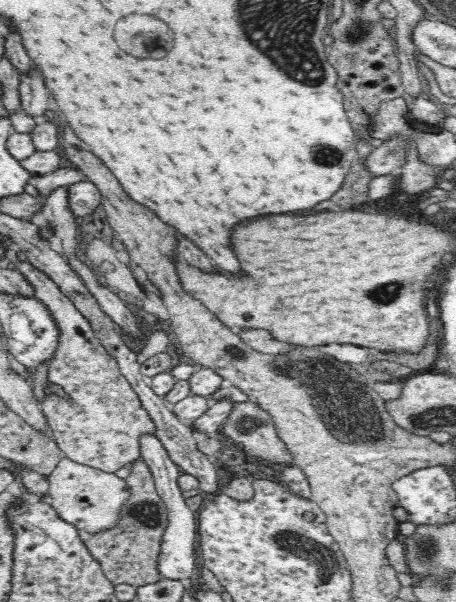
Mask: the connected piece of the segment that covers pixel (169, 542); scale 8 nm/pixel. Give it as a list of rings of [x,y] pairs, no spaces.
[[[142,433],[140,435],[141,459],[149,467],[155,482],[158,495],[162,498],[167,510],[168,525],[164,529],[160,541],[160,553],[156,559],[156,568],[162,579],[180,580],[185,584],[198,575],[194,566],[194,543],[196,543],[196,518],[194,513],[186,505],[182,496],[182,490],[178,486],[178,479],[182,470],[173,462],[163,443],[154,433]]]

